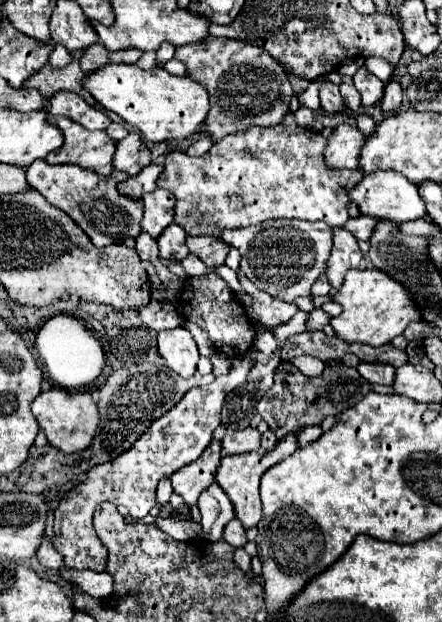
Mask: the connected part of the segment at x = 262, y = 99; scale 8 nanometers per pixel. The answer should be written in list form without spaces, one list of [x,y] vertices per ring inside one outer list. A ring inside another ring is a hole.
[[[209,36],[205,42],[199,42],[197,46],[179,46],[175,52],[175,58],[187,66],[187,76],[191,80],[199,82],[209,92],[211,110],[209,110],[203,126],[211,134],[213,142],[219,142],[227,134],[245,132],[249,126],[275,126],[289,112],[289,100],[293,96],[289,78],[287,78],[283,66],[275,58],[271,58],[265,50],[261,50],[259,46],[253,46],[253,44],[241,42],[241,40]]]

